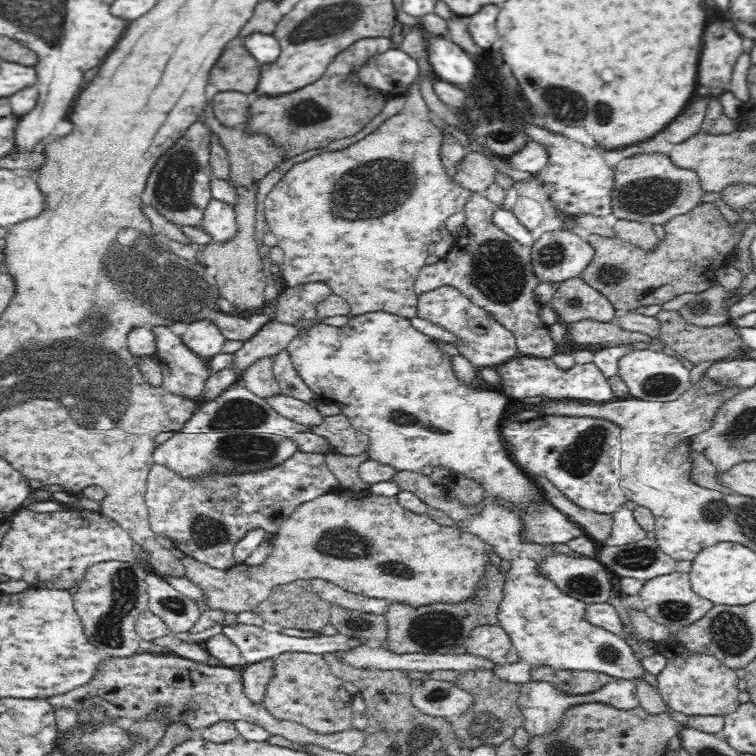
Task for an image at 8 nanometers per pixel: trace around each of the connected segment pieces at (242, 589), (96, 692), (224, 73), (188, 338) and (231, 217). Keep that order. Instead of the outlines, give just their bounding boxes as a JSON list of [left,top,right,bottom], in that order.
[[184,492,490,615],[48,653,365,754],[209,47,260,95],[180,318,225,362],[199,199,237,242]]

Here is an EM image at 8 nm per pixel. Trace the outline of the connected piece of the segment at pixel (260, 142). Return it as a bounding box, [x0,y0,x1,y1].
[203,102,286,190]

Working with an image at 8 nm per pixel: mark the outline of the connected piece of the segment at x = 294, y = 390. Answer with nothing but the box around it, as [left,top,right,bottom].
[273,349,320,409]

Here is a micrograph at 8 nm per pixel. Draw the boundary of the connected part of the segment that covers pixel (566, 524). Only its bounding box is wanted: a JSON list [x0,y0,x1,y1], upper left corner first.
[525,505,586,544]

